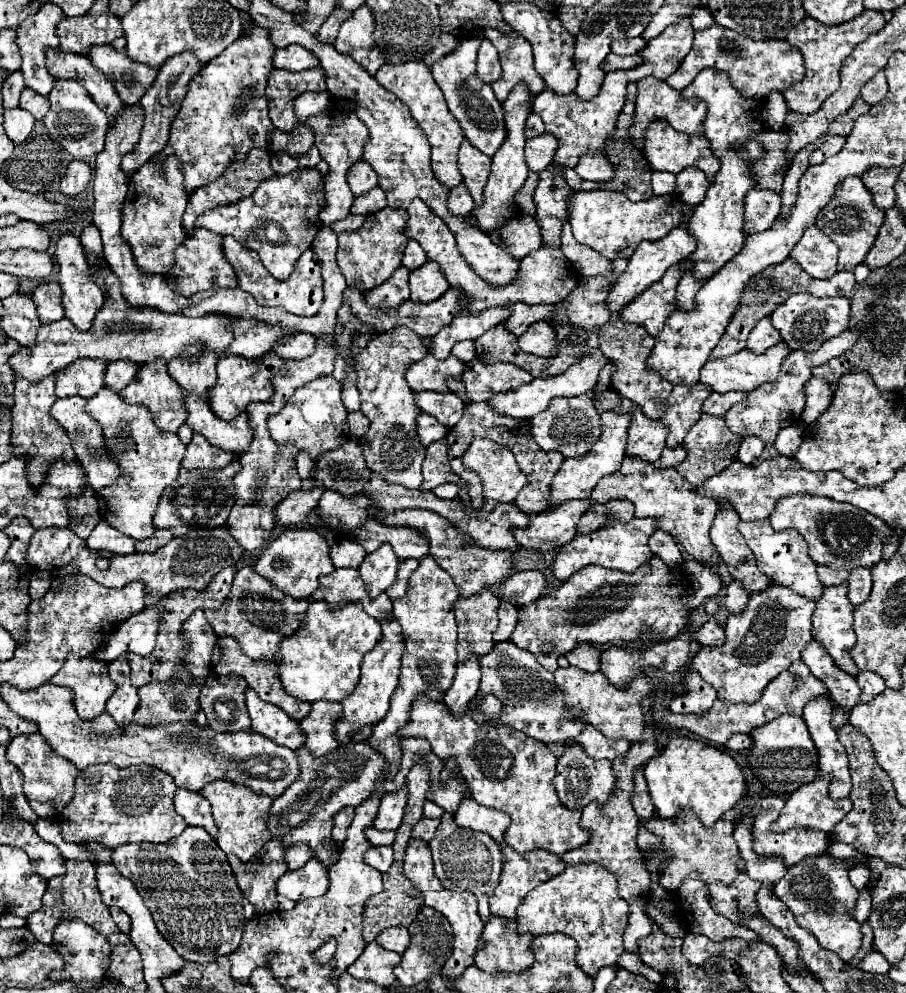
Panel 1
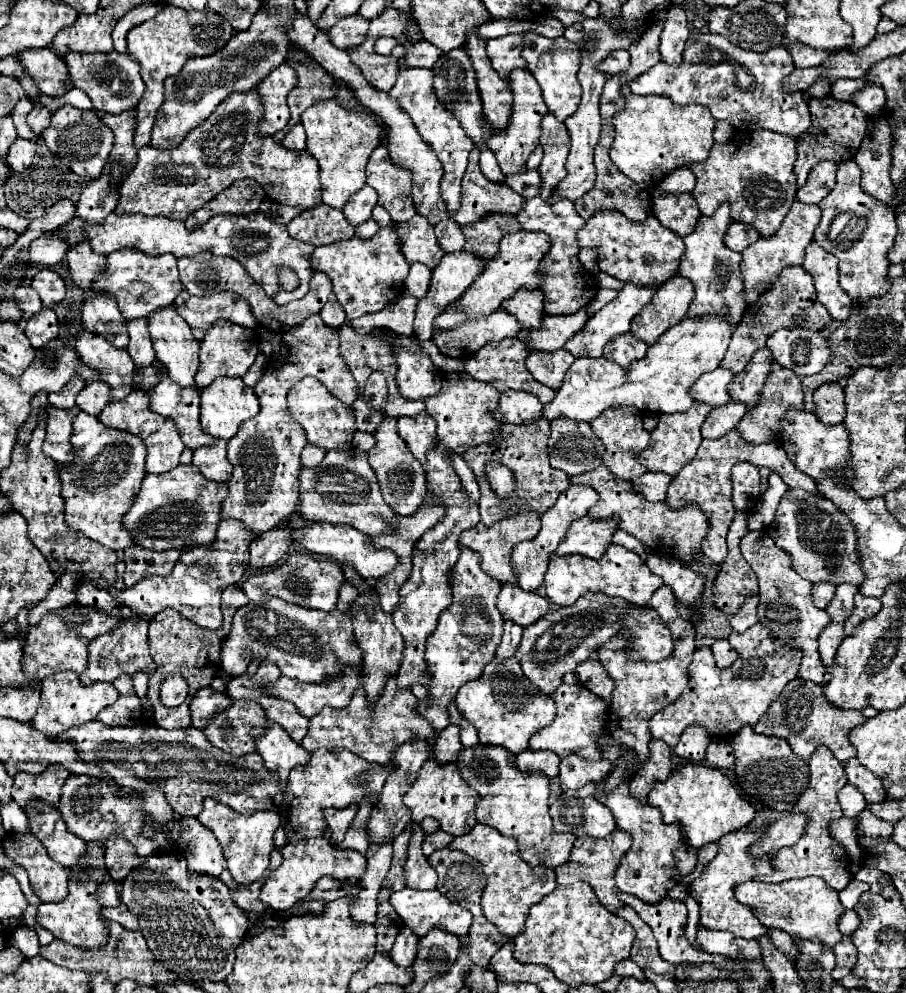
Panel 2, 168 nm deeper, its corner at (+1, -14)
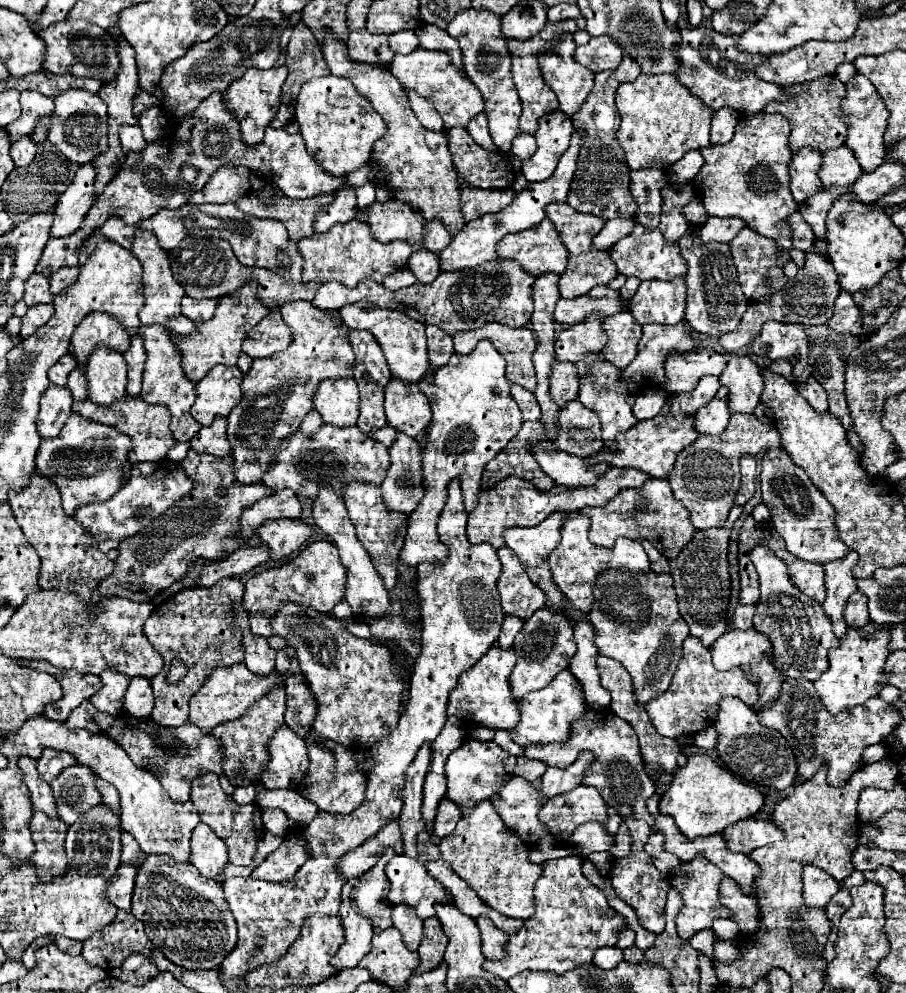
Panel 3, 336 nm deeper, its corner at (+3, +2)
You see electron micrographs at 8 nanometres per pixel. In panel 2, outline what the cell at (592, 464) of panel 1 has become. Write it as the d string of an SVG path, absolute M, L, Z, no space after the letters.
M571 484L567 490L563 490L555 502L555 506L551 506L543 516L541 516L541 530L539 534L531 540L531 542L521 542L513 548L513 564L519 576L519 586L523 590L535 590L541 586L543 582L543 574L547 572L547 560L549 560L549 552L553 552L559 546L559 540L565 536L567 532L567 524L571 524L571 520L575 518L583 518L589 508L599 500L599 494L591 488L591 486L583 486L583 484Z

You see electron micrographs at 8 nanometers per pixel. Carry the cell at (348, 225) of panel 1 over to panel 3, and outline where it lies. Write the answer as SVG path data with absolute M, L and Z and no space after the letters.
M371 182L361 184L355 194L357 194L357 202L359 202L359 210L361 210L361 212L363 212L369 204L375 202L375 186L373 186Z

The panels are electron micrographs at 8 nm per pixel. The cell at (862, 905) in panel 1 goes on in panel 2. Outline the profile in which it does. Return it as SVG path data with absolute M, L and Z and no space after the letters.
M847 910L839 920L839 930L841 930L843 936L853 936L853 932L859 928L859 924L861 924L861 920L859 920L857 912L855 910Z

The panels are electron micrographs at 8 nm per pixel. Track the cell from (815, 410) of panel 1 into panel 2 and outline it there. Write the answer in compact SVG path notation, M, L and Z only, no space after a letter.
M823 384L813 394L815 402L815 416L823 424L839 424L845 418L845 402L843 402L843 388L833 384Z

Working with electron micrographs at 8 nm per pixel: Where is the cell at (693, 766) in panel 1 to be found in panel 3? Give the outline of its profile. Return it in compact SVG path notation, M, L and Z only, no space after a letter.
M691 756L683 768L673 774L673 782L659 802L659 812L675 820L681 834L689 840L723 832L727 826L755 816L763 806L763 794L755 786L741 784L733 774L719 768L709 756Z

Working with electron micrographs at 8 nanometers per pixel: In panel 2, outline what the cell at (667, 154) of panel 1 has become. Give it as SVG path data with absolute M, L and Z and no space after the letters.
M755 130L737 136L729 144L713 144L711 154L705 162L685 164L685 168L697 176L693 198L697 200L701 214L711 216L711 212L715 212L715 208L727 200L731 204L733 222L747 222L763 236L771 236L795 200L795 146L795 138L787 134Z

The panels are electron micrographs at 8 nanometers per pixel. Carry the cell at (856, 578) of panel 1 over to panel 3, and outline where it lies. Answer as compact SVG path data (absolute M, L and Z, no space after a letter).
M853 592L847 600L847 606L843 610L843 618L847 622L847 626L855 626L855 628L863 628L865 624L869 624L869 608L867 608L867 600L865 596L861 596L861 592Z

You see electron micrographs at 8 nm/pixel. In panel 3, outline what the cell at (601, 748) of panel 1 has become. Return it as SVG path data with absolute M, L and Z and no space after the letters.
M581 752L581 760L577 764L571 764L565 770L559 768L547 768L547 772L541 778L541 792L545 798L555 798L559 794L565 794L579 786L579 780L585 772L585 764L589 764L591 756L587 752Z

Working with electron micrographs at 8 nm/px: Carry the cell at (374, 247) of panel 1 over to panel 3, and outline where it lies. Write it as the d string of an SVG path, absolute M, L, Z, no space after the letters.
M357 220L349 224L337 224L325 234L311 234L297 242L299 254L303 256L303 284L319 282L325 284L329 280L337 280L347 288L355 288L363 278L373 278L375 282L383 282L383 278L399 268L403 268L413 254L413 248L405 242L389 242L381 244L373 240L369 226Z

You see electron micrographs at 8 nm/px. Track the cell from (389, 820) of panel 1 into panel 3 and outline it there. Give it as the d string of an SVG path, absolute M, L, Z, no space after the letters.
M353 878L353 880L347 880L347 884L343 886L343 896L341 896L343 902L341 902L339 916L345 930L345 944L339 948L337 956L333 956L331 960L337 972L345 968L355 968L371 948L373 926L363 916L357 916L357 910L353 908L353 902L349 900L349 892L355 886L355 882L357 880Z

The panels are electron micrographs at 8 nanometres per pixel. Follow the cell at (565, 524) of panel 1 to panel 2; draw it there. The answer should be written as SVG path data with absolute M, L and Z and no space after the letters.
M583 516L579 520L573 520L567 536L561 540L555 552L551 552L549 560L555 560L565 554L583 554L589 558L599 558L607 544L611 544L611 536L615 532L615 524L611 520L589 520L589 516Z

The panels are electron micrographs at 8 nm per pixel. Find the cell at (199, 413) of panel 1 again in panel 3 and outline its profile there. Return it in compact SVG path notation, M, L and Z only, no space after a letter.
M151 324L151 326L141 326L139 336L143 338L143 348L147 352L147 362L145 362L145 372L143 372L143 392L141 398L147 404L163 404L171 412L171 432L177 442L189 442L197 430L199 424L193 420L189 414L193 402L195 402L195 384L189 382L181 370L181 356L177 348L171 344L169 332L161 324Z

